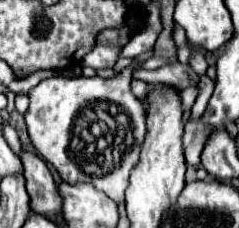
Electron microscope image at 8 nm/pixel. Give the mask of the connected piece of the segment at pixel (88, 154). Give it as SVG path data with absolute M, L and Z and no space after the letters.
M128 67L112 79L100 77L48 77L30 91L30 107L26 113L28 135L36 151L56 167L66 183L92 183L116 203L124 203L130 171L140 163L140 147L146 139L146 105L130 91L132 71Z

